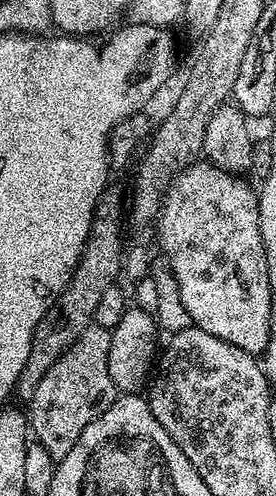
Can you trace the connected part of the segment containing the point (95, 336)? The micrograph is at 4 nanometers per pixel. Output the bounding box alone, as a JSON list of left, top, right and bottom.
[26,326,118,463]

